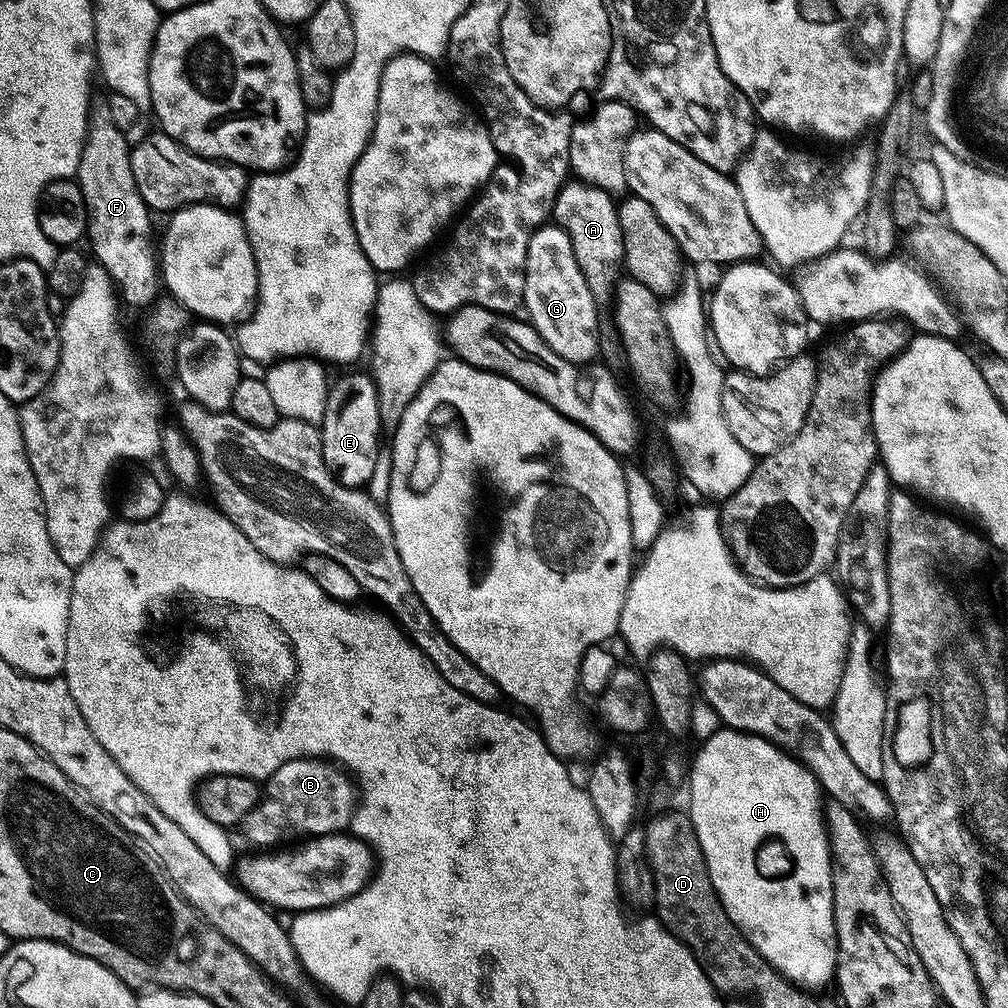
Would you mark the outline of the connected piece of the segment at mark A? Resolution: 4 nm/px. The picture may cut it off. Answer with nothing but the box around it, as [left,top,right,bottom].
[551,178,624,302]

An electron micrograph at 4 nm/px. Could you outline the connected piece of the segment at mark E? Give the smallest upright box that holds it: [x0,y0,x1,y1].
[320,372,382,488]

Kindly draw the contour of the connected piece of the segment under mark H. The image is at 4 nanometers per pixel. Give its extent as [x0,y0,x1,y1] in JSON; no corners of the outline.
[686,727,836,989]

